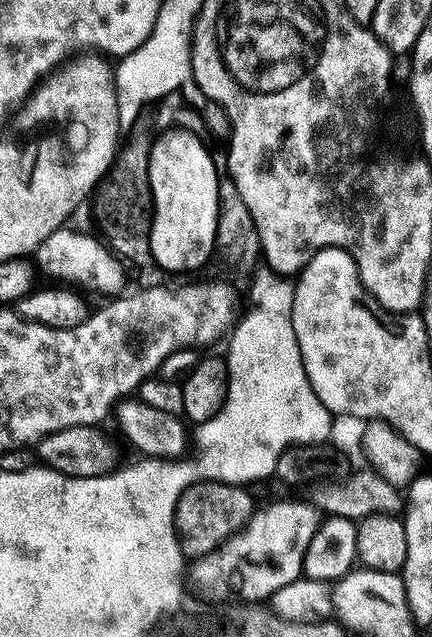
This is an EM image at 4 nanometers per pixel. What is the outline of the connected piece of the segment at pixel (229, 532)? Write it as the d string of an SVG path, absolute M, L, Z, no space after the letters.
M203 480L183 490L173 515L173 530L177 533L182 557L196 558L215 551L252 518L255 503L245 492L248 491L244 487L224 484L218 480Z

